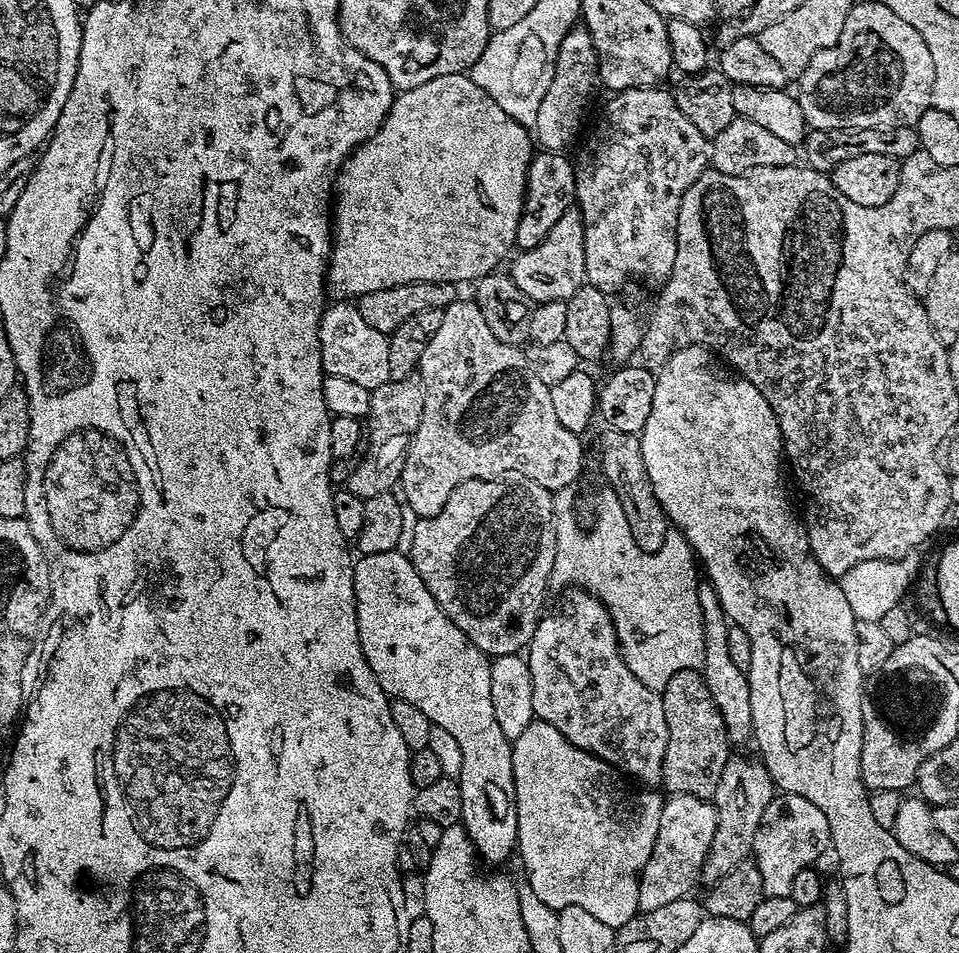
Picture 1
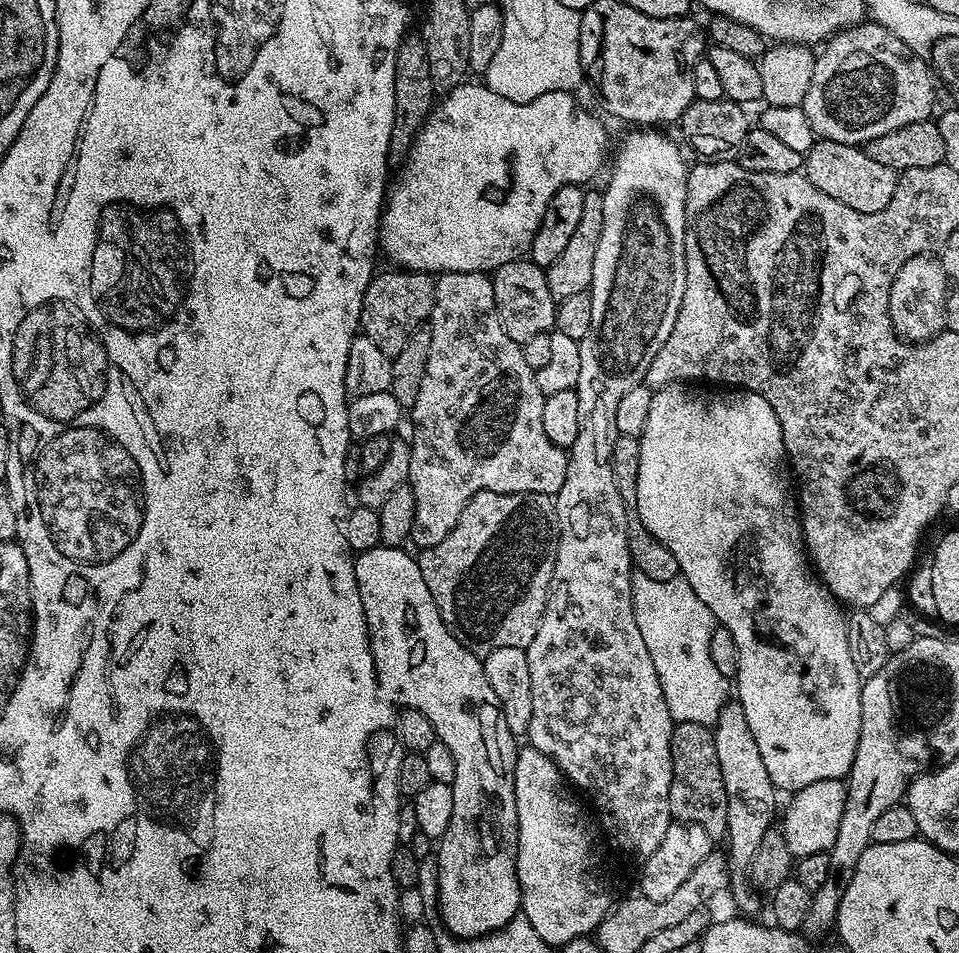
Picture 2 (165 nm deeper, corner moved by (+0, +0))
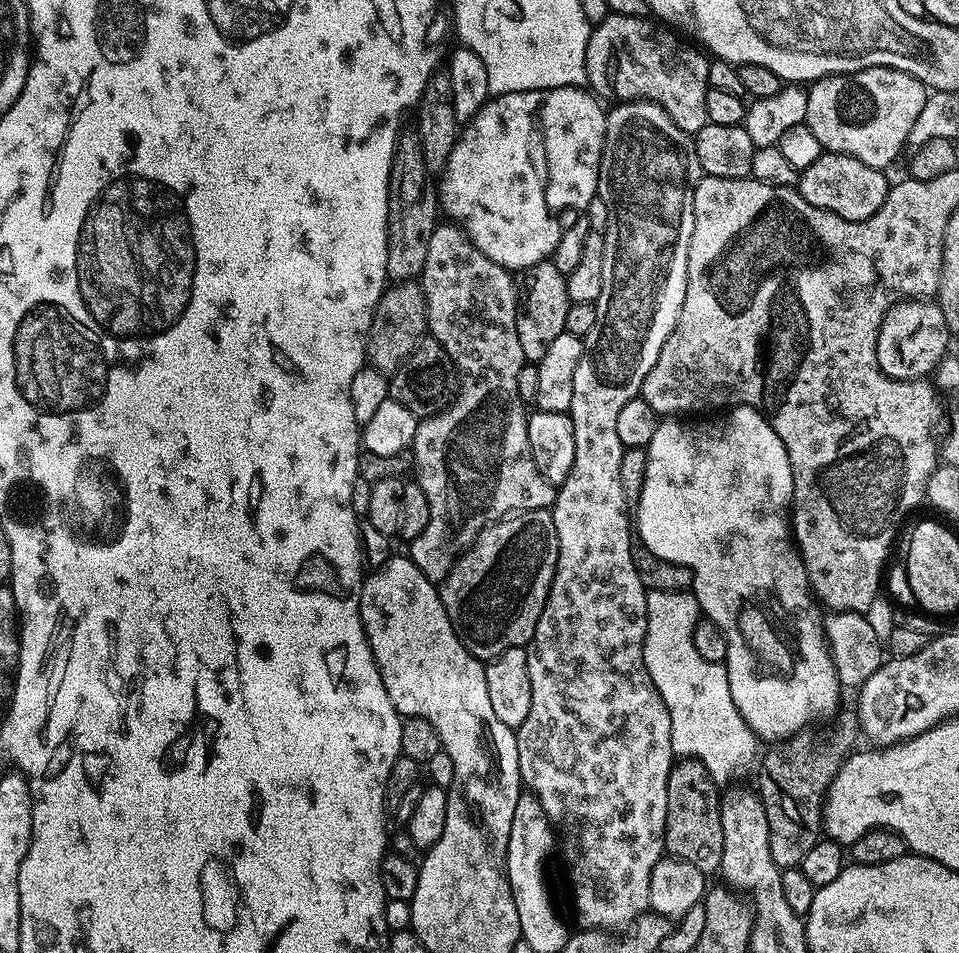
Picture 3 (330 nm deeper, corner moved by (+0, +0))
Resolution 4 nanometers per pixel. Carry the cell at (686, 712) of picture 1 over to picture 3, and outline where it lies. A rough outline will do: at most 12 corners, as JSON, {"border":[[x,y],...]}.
{"border":[[680,758],[666,786],[665,853],[722,862],[722,792]]}

